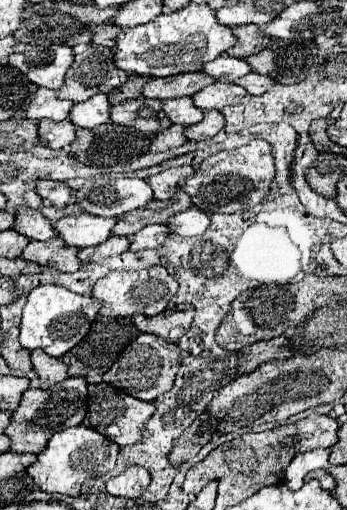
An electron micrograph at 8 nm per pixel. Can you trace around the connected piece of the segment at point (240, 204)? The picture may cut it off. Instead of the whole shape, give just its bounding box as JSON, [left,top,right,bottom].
[182,138,274,214]

